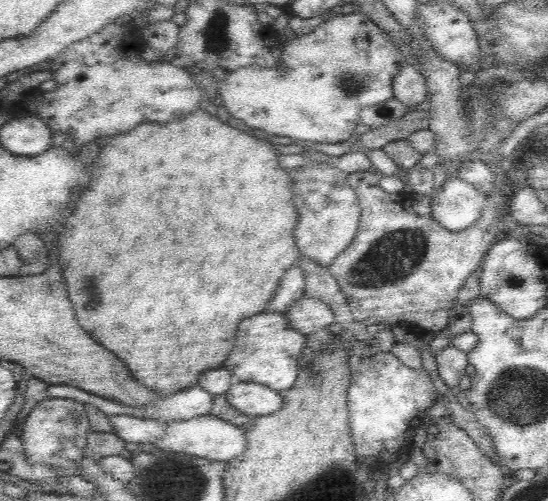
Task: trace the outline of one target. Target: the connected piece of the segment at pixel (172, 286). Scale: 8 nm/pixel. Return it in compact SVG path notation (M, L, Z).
M201 108L185 117L166 124L143 122L130 133L116 135L104 145L94 163L94 175L89 184L78 193L74 209L69 211L58 241L58 262L62 266L64 283L68 285L68 295L74 305L80 325L106 349L118 355L134 379L154 391L184 389L198 381L200 373L220 367L230 355L238 323L244 317L252 317L260 311L267 311L271 297L274 297L286 269L297 263L300 257L298 246L294 243L294 227L299 215L293 202L292 172L280 166L280 154L268 141L254 137L254 134L232 128L225 115L210 115Z

